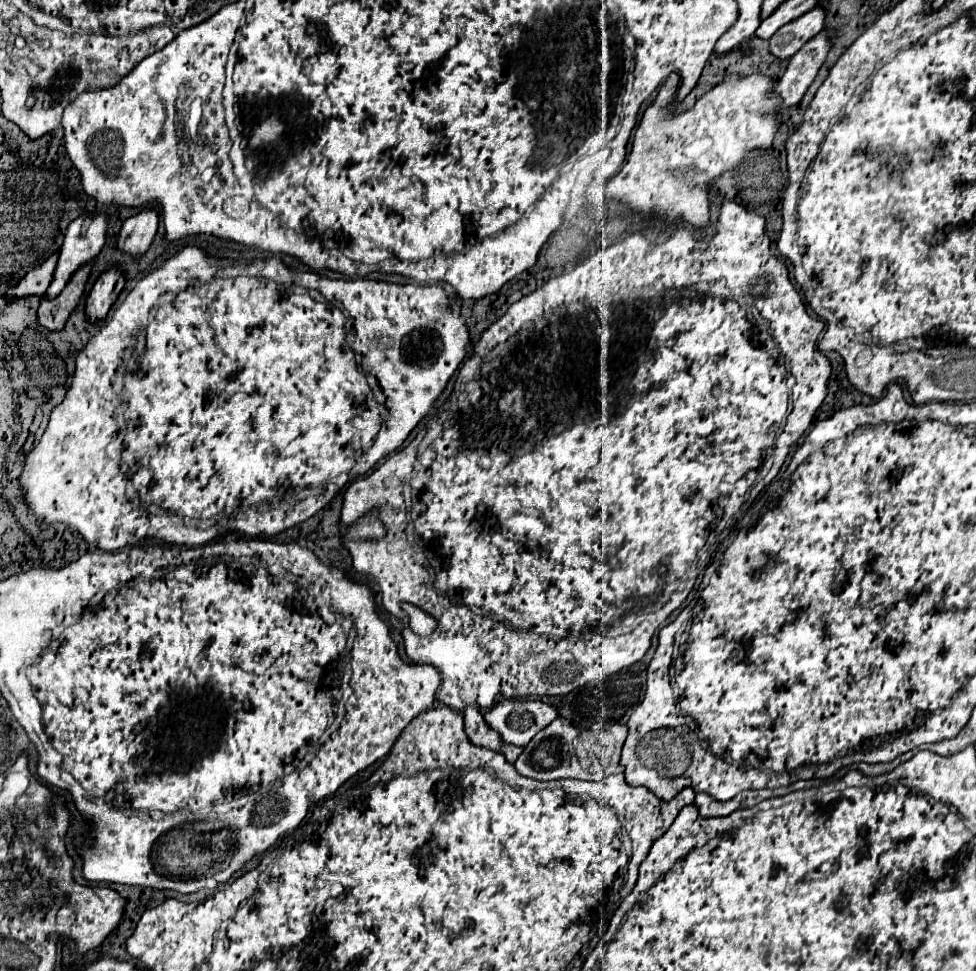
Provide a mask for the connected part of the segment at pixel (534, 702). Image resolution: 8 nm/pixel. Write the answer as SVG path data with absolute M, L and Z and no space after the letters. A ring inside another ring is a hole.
M504 699L486 715L486 723L500 735L504 743L526 747L530 739L558 717L556 709L538 699Z

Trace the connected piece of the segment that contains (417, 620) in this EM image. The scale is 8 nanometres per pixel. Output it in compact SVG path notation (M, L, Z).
M404 603L402 609L408 613L410 627L412 627L414 633L418 633L418 635L430 635L434 631L436 621L432 621L432 617L428 613L424 613L424 611L416 609L414 605L408 605L408 603Z

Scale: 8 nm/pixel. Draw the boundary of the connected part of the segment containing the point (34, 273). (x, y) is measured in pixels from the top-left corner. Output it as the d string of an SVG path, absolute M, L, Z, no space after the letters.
M58 253L50 255L46 261L42 261L36 269L32 269L30 273L26 273L22 277L22 281L18 281L14 287L10 287L4 297L6 297L6 303L14 301L14 299L20 299L20 297L30 297L30 295L38 295L42 297L52 281L52 275L54 275L54 269L56 269L56 257Z

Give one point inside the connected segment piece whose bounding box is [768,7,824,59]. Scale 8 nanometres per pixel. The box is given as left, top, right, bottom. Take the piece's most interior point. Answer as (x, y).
(785, 42)

